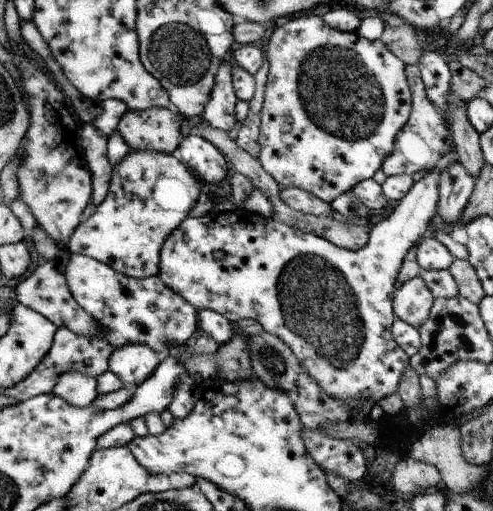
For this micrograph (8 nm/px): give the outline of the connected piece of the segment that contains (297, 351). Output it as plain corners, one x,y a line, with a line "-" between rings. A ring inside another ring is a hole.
455,151
448,152
443,155
443,158
436,164
436,167
431,169
429,173
421,174
416,178
416,183
411,187
411,190
398,203
391,205
391,213
387,219
370,225
370,237
368,243
359,250
347,250
327,239
318,237
317,235
306,233
305,231
289,227
285,223
276,220
273,217
265,218
254,212
248,212
243,207
237,207
231,212
214,212
203,215
199,218
187,217
178,230
170,236
165,242
165,246
161,252
161,270
158,277
162,279
163,284
181,295
187,302
194,305
197,310
212,310
220,315
223,315
230,323
237,323
243,319
251,319
257,321
263,331
269,334
278,336
295,355
295,358
302,364
302,367
315,379
315,382
331,397
343,400
344,402
355,402
356,407
352,412
353,416
360,414
360,409
367,400
377,403
382,398
396,394
402,374
410,366
410,358
397,346
394,336
392,335
391,327
396,321
395,311
393,310
395,282
398,280
398,274
401,270
405,255
420,241
429,227
431,221
434,221
438,209
438,182
439,175
450,166
451,162
456,159

